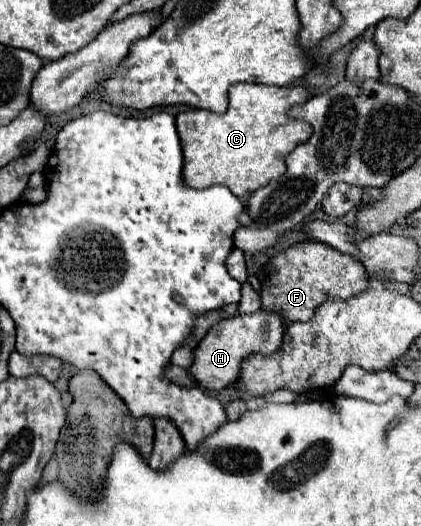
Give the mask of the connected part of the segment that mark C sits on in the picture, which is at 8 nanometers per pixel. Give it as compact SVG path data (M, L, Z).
M237 83L237 85L233 85L233 87L229 89L229 109L227 109L225 113L213 113L213 111L203 111L203 109L189 109L189 111L179 113L179 115L175 117L175 125L177 125L177 133L181 135L179 141L181 141L181 151L183 151L183 181L185 181L189 187L193 187L193 189L205 189L205 187L211 187L211 185L221 183L221 185L227 185L233 195L245 197L247 193L253 193L253 191L265 187L269 181L279 179L279 177L285 173L285 163L283 163L285 155L291 153L299 143L307 141L307 137L311 135L311 127L309 127L307 123L303 123L303 121L289 119L289 117L287 117L287 111L289 111L293 105L297 105L297 103L305 103L311 95L313 95L313 91L307 89L307 87L271 87L271 85Z

